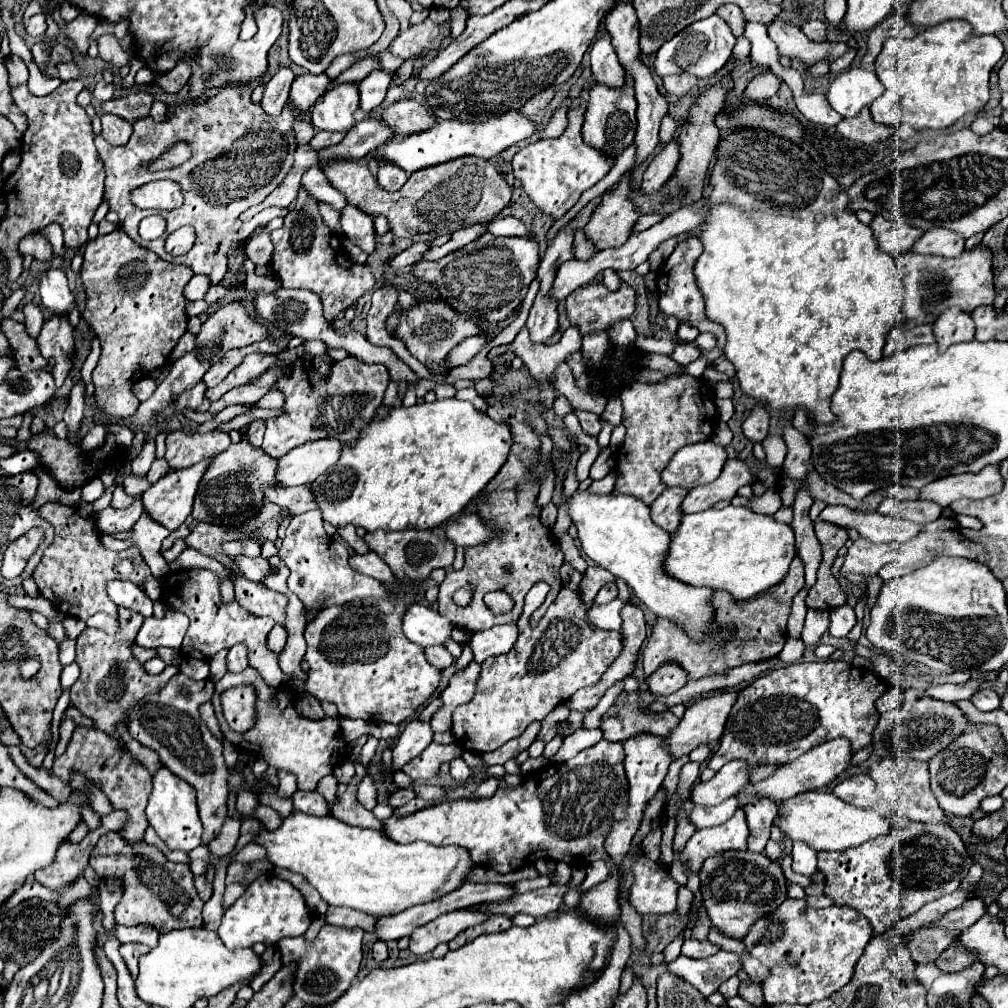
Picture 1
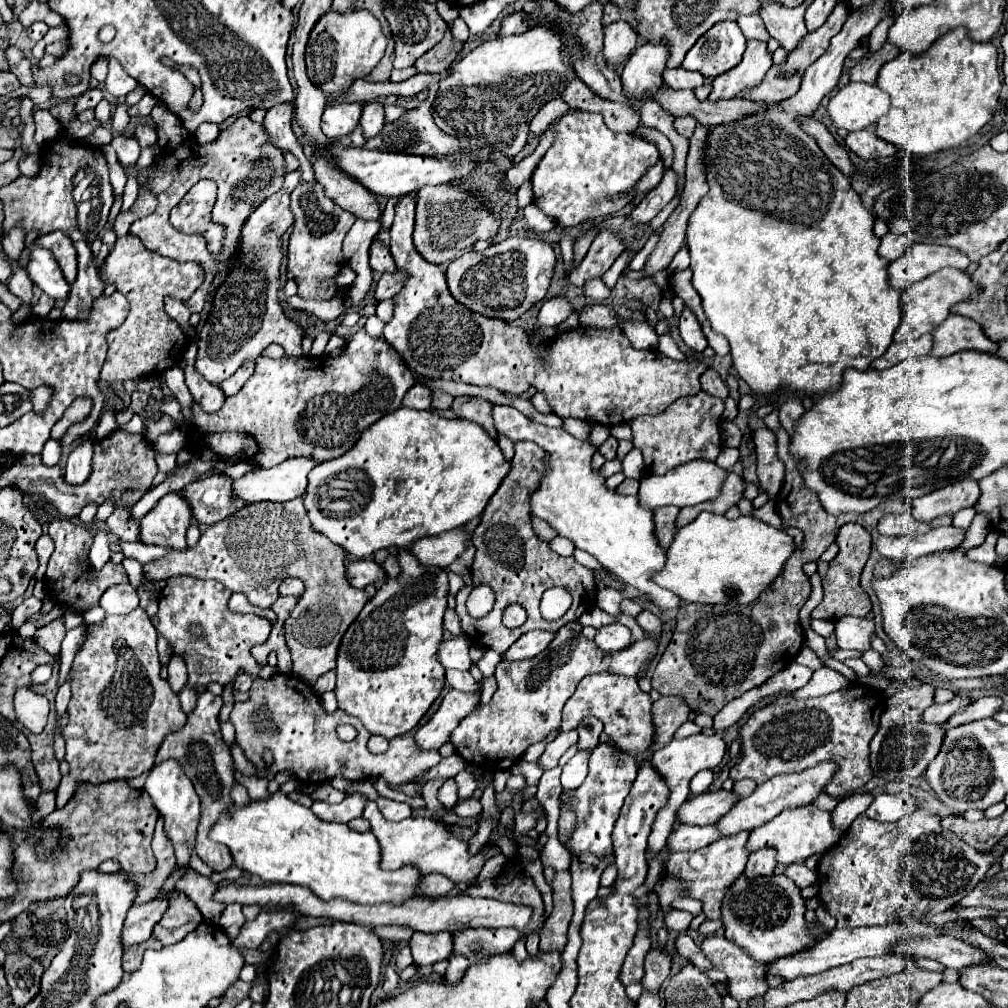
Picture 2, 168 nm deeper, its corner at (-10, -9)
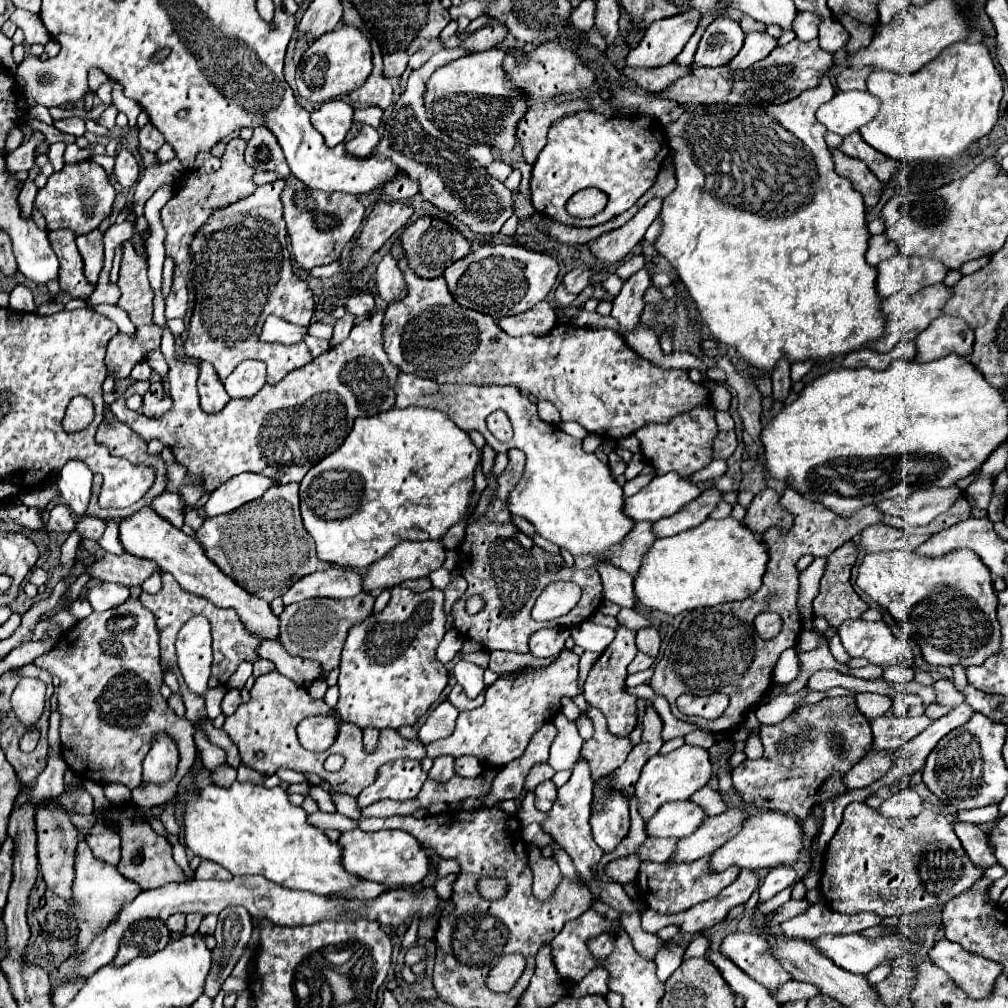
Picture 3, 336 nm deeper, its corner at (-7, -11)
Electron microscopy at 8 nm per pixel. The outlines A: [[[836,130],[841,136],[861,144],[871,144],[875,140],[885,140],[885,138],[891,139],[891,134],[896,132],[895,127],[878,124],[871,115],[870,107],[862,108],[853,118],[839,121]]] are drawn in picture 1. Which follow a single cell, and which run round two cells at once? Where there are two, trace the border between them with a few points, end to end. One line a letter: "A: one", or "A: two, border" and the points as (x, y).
A: one

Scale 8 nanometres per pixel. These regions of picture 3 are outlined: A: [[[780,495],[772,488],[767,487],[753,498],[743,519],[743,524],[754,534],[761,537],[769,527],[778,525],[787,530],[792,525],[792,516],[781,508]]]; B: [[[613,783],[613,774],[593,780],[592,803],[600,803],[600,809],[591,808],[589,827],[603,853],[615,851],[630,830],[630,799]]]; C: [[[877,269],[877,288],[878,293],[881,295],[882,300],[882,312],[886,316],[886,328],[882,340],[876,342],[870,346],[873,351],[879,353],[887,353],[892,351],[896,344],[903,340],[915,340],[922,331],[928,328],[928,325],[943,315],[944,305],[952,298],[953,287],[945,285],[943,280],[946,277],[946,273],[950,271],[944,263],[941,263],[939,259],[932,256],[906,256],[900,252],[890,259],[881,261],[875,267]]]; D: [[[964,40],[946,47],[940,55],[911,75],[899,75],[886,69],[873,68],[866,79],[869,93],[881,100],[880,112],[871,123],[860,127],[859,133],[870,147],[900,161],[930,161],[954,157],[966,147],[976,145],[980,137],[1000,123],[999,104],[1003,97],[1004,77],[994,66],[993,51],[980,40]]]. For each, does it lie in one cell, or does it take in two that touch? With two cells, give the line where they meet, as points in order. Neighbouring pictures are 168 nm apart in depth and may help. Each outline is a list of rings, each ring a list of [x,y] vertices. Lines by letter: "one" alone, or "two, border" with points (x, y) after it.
A: one
B: one
C: two, border (942, 282), (923, 286), (911, 294), (898, 291), (883, 300)
D: one

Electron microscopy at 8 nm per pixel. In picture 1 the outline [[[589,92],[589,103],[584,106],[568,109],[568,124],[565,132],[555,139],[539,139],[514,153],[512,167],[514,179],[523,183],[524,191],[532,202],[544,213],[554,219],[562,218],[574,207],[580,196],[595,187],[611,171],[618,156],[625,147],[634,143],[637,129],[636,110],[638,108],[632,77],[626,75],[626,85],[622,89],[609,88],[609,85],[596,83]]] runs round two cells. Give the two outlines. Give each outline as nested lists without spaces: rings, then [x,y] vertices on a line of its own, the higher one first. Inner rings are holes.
[[[626,75],[626,85],[622,89],[609,88],[609,85],[596,83],[590,90],[589,103],[586,105],[581,127],[582,140],[615,162],[623,149],[634,143],[638,125],[636,120],[638,106],[632,77]]]
[[[578,106],[568,109],[568,124],[565,132],[555,139],[539,139],[514,153],[512,167],[514,179],[523,183],[524,191],[532,202],[544,213],[554,219],[562,218],[564,214],[574,207],[580,196],[595,187],[604,176],[611,171],[614,161],[585,144],[581,136],[581,127],[586,107]]]

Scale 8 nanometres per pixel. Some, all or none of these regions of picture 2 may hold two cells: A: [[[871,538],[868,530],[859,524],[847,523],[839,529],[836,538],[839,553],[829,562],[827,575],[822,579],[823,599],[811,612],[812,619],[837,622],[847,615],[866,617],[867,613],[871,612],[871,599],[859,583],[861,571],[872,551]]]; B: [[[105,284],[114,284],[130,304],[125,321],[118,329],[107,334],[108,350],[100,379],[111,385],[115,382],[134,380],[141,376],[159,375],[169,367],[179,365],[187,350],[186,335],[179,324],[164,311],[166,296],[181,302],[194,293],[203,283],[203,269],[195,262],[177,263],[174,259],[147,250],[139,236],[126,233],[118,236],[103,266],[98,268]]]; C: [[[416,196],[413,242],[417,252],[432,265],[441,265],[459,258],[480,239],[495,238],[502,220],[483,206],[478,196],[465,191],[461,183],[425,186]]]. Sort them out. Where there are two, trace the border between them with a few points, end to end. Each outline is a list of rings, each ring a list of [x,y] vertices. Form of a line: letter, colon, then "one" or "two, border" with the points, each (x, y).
A: one
B: one
C: one

